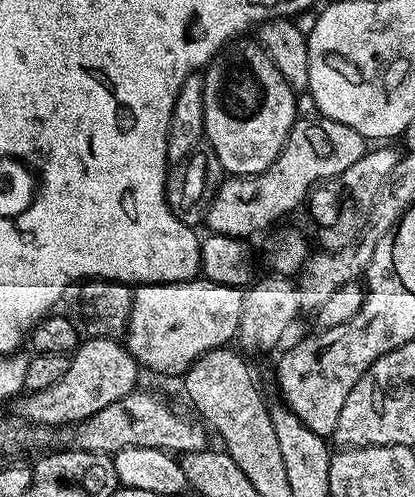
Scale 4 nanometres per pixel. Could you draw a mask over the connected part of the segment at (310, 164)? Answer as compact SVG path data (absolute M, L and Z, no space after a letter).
M323 117L297 118L275 163L271 163L257 175L225 178L215 188L207 204L207 230L217 235L249 237L255 231L270 226L275 219L282 218L287 211L294 210L304 198L305 202L321 181L335 179L346 169L350 169L350 165L354 165L354 161L358 161L365 150L364 136L350 129L350 125L335 123L333 119Z

